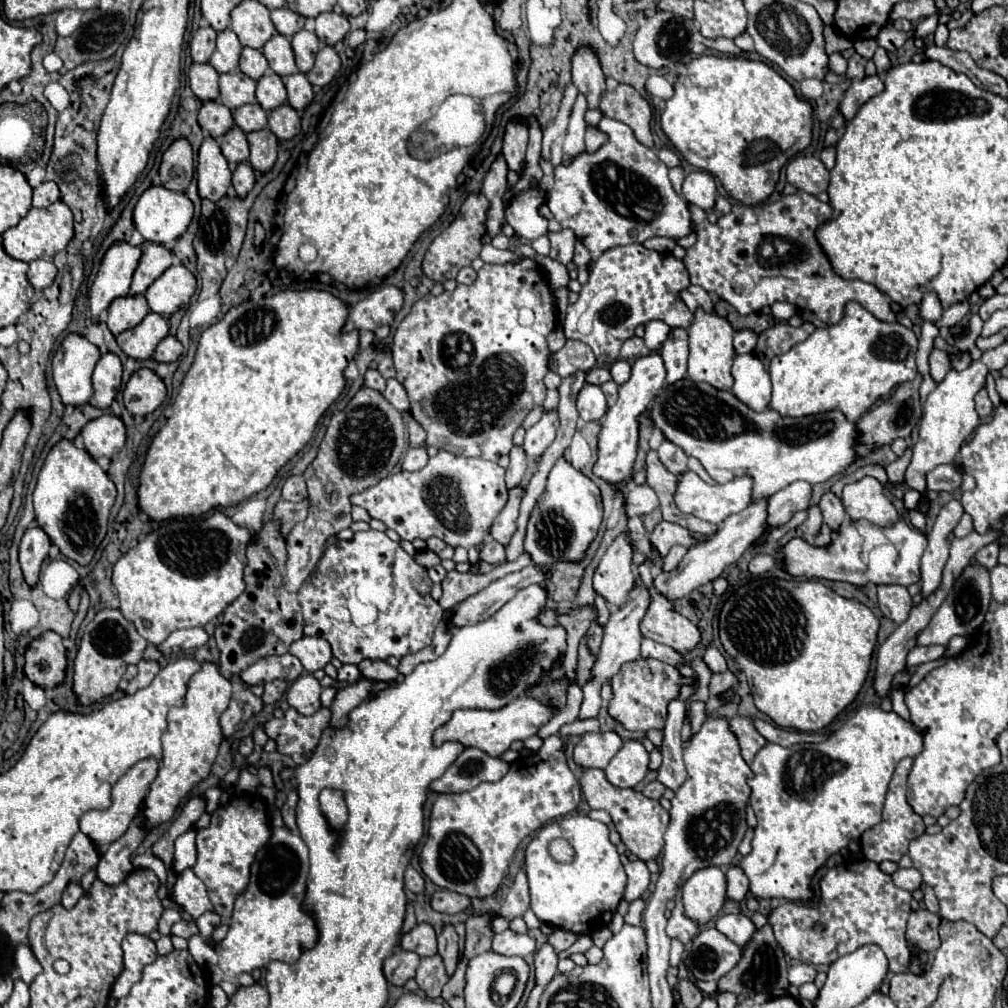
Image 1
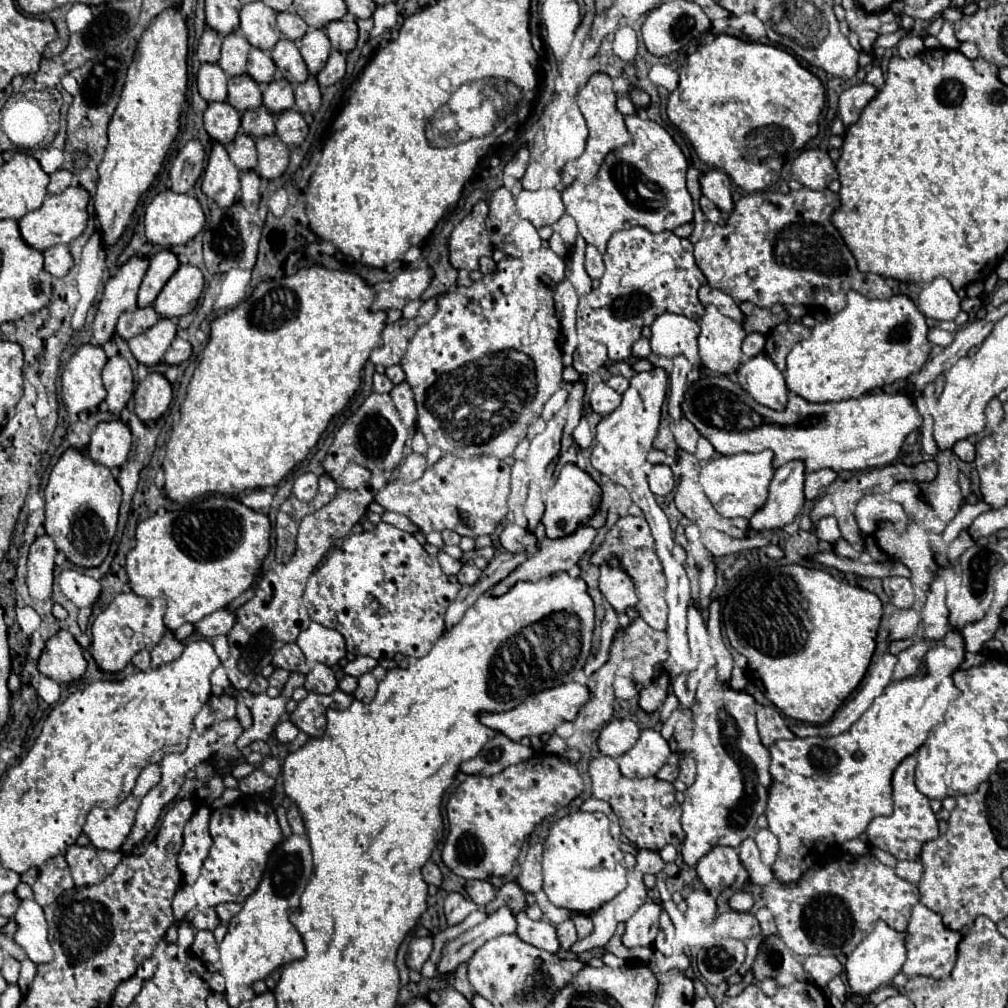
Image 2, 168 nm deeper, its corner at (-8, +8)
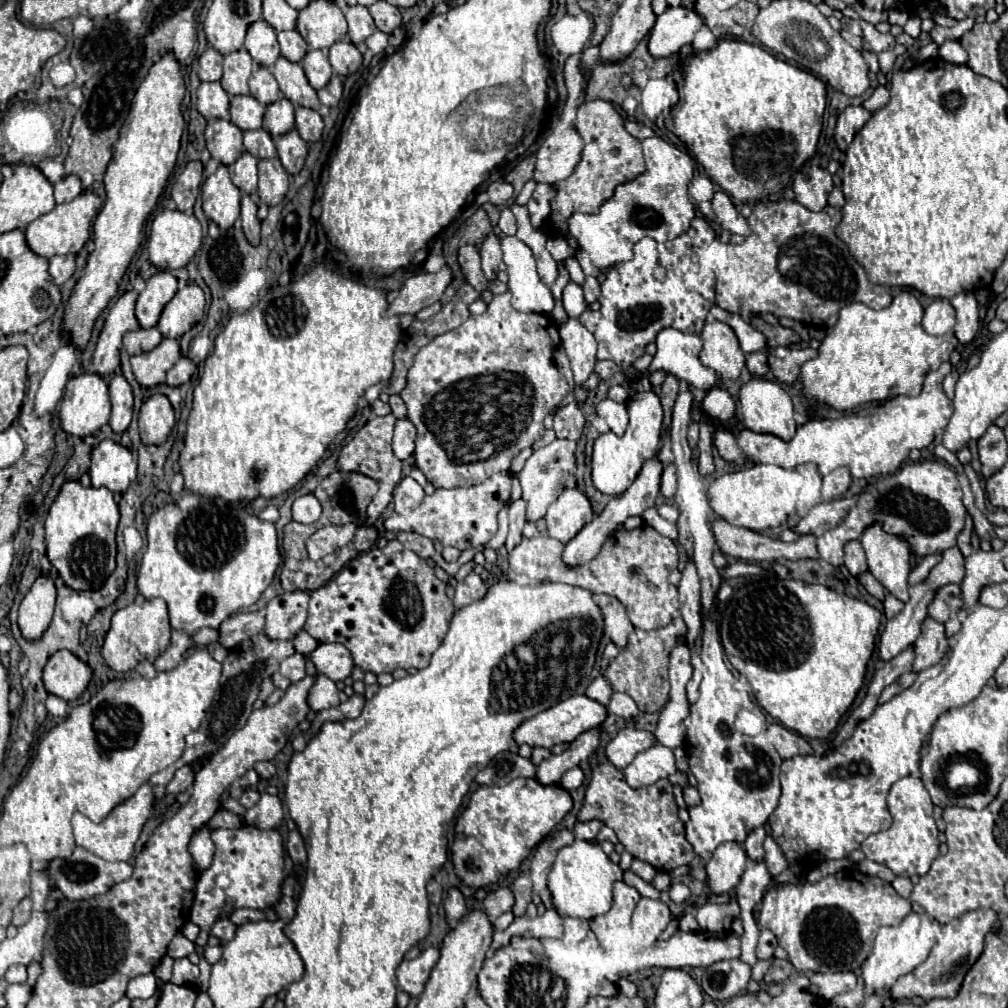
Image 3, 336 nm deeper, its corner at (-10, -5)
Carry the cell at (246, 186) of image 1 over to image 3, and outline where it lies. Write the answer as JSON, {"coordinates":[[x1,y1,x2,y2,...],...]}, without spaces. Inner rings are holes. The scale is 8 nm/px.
{"coordinates":[[244,194,242,196,242,216,240,216,240,220,242,220,244,236,252,246,260,244,260,222,256,218,256,210,258,210,258,206,256,206,254,198]]}

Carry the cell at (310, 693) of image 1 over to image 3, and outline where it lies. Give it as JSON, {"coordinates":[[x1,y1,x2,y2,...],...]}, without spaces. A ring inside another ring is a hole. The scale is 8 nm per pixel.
{"coordinates":[[320,674,316,684,312,686,310,690,310,696,308,696,308,704,312,710,320,712,320,710,326,710,326,708,332,708,336,704,340,704,338,700,338,688,332,680,328,680,328,676]]}

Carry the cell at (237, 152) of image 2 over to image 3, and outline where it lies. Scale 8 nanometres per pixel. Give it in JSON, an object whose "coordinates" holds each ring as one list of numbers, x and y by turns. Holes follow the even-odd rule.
{"coordinates":[[244,152,234,164,228,166,230,180,240,192,244,192,244,194,256,192,256,174,258,174,256,166,258,166,258,160,248,152]]}

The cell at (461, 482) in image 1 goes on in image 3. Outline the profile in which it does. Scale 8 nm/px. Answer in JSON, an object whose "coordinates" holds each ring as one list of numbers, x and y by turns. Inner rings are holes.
{"coordinates":[[506,472,494,474,488,480,484,480,478,486,470,488,450,488,450,490,436,490,432,496,426,496,424,502,404,514,404,520,414,528,414,532,438,540,442,546,454,546,458,550,474,548,488,544,490,538,496,534,496,514,504,506,504,502,510,498,512,478]]}

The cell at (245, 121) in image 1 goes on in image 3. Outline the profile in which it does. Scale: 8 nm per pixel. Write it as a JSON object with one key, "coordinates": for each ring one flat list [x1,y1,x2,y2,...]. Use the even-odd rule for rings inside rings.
{"coordinates":[[248,130,244,132,244,150,252,152,258,160,268,160,276,158,276,146,272,136,266,130]]}

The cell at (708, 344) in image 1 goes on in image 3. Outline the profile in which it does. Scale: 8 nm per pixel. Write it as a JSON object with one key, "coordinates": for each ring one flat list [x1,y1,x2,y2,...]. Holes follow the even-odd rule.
{"coordinates":[[708,318,700,336,704,340,700,362,716,370,722,378,736,380,746,360,744,360,744,352,740,350,738,338,732,332,732,328,724,322]]}

